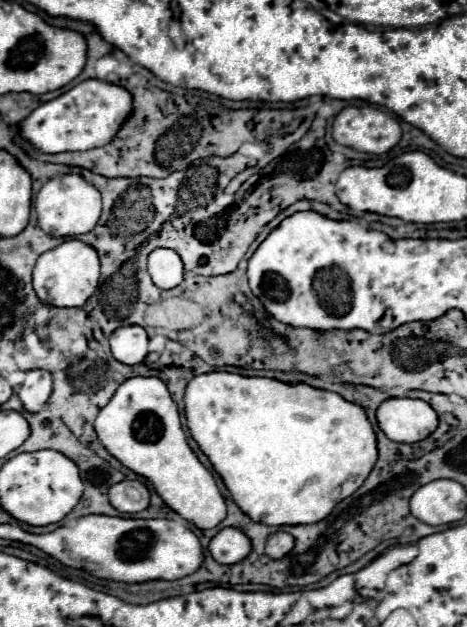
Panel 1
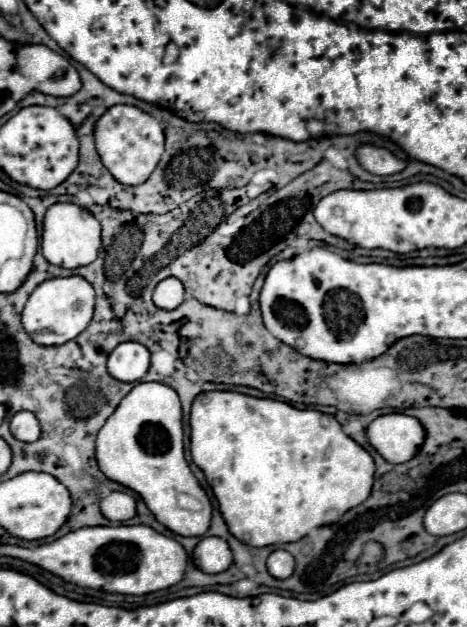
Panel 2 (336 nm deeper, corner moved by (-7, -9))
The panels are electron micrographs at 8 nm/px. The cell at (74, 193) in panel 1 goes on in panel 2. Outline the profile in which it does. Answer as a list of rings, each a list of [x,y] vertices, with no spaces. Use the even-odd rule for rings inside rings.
[[[52,204],[44,216],[42,232],[42,254],[44,258],[60,268],[80,268],[96,260],[100,250],[100,224],[84,208],[76,204]]]

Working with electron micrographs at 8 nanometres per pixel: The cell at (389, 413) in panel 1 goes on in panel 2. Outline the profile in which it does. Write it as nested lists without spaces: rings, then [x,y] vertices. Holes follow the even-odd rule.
[[[384,414],[370,422],[366,436],[386,462],[400,464],[416,456],[424,442],[424,428],[412,416]]]

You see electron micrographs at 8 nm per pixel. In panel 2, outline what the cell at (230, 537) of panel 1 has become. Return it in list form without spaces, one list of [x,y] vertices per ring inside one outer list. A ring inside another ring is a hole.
[[[202,538],[192,554],[194,564],[208,574],[218,574],[230,568],[232,564],[232,552],[222,538]]]

